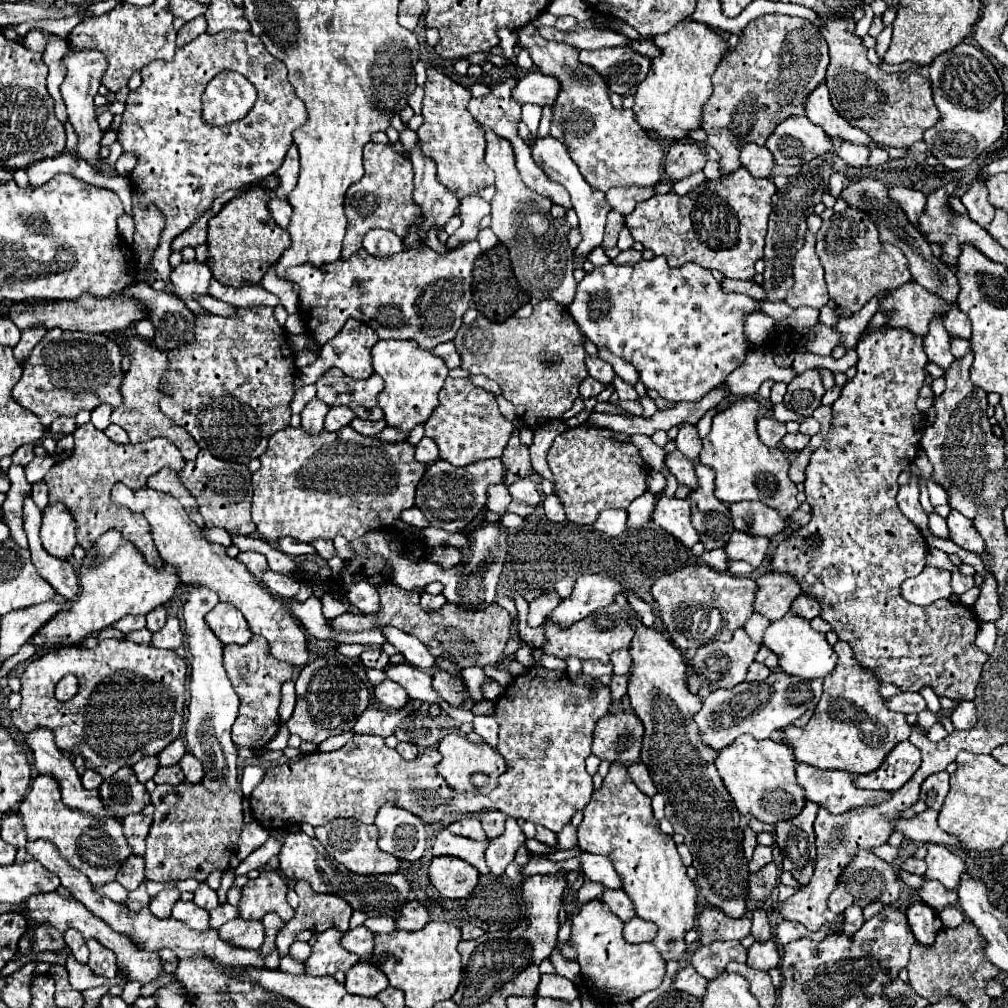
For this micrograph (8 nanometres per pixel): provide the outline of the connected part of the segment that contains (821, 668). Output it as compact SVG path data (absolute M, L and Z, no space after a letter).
M787 612L781 620L771 622L771 626L765 630L763 646L767 646L769 650L773 650L779 656L779 666L783 668L783 672L793 674L793 676L801 676L805 680L815 680L815 678L823 680L837 666L837 654L829 646L829 642L825 640L825 636L815 632L809 626L809 620L799 618L793 612Z

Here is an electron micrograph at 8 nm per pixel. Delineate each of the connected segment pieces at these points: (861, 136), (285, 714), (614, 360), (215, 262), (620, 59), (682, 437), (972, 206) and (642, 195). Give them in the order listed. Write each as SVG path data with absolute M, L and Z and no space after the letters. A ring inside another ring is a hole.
M821 82L809 94L809 98L805 98L805 116L813 124L821 126L827 136L839 136L839 138L849 140L853 144L865 144L865 146L871 144L871 138L865 132L861 132L859 128L855 128L849 122L845 122L839 116L839 112L833 108L825 82Z
M289 680L283 684L283 696L281 696L281 706L279 706L279 716L283 722L291 718L293 708L295 708L295 688L293 688L293 682Z
M601 348L601 350L599 350L599 358L601 358L601 360L605 360L605 362L609 362L609 364L613 366L615 374L617 374L619 378L623 378L625 382L629 382L631 386L635 386L635 384L639 382L639 374L637 374L637 370L635 370L629 362L625 362L623 358L619 358L619 356L611 354L611 352L609 352L609 350L605 350L605 348Z
M261 184L249 186L237 198L227 202L217 216L209 220L207 246L209 246L209 268L219 282L229 284L259 284L263 274L271 264L275 264L283 250L291 246L289 232L273 222L267 202L271 200L271 190Z
M631 46L601 48L595 52L581 50L579 60L593 66L605 78L611 92L621 96L635 92L651 68L651 58L637 54Z
M681 424L681 430L679 430L679 436L675 442L685 458L691 458L691 462L697 460L697 456L701 452L701 440L699 440L697 428L693 424Z
M975 180L971 184L971 188L963 194L961 198L963 206L967 208L967 214L973 222L977 222L979 226L987 228L989 222L993 220L995 208L989 204L987 200L987 190L985 190L985 180Z
M631 186L631 188L611 188L605 198L611 206L613 212L619 212L619 214L629 214L637 202L641 200L647 200L653 196L653 188L637 188L637 186Z

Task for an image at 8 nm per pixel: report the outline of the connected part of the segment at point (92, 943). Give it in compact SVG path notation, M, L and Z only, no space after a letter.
M87 940L87 946L91 950L89 956L89 968L105 978L115 978L117 976L117 964L115 964L115 954L101 946L97 940Z

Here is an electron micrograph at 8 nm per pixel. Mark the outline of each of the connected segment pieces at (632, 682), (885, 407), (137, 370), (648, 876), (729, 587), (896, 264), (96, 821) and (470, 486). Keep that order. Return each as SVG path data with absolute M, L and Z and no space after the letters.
M629 614L627 622L635 630L629 646L633 666L629 670L627 694L633 712L645 726L641 762L649 768L657 790L667 800L665 818L673 824L675 832L685 836L689 850L695 850L691 854L699 874L697 884L701 894L727 916L745 916L749 870L741 848L743 832L739 828L739 812L715 770L717 752L699 740L697 724L691 722L693 714L701 708L701 698L687 690L687 664L681 652L659 630L643 626L635 614Z
M879 328L871 334L867 334L859 344L857 344L857 354L859 354L859 360L857 360L857 374L853 380L849 380L845 386L843 386L843 392L839 396L839 400L835 400L833 404L833 420L831 420L831 430L829 434L825 436L823 444L811 454L811 460L809 460L809 466L805 470L805 494L807 494L807 502L811 504L811 522L807 526L801 526L797 528L787 540L783 540L775 552L771 554L771 562L769 562L769 570L771 572L787 572L787 574L793 574L797 578L797 582L801 582L801 590L803 594L811 594L811 598L817 598L819 600L819 606L821 606L821 618L825 622L831 624L831 630L839 636L839 640L845 640L851 644L851 648L855 650L855 658L859 660L861 666L865 668L871 668L883 682L891 682L895 686L899 686L903 692L911 690L911 692L917 692L921 690L923 686L931 686L935 690L937 696L947 696L951 700L971 700L975 696L975 688L977 688L977 682L979 682L979 676L981 676L981 668L985 664L985 660L989 658L985 652L981 652L975 644L975 636L977 636L977 630L979 630L979 622L977 618L973 616L973 612L963 606L963 604L955 604L951 600L937 600L935 604L931 606L913 606L909 602L905 602L899 594L899 588L901 588L901 582L907 580L909 576L917 576L923 568L925 568L925 554L927 554L927 544L925 544L925 538L921 538L921 532L901 514L901 510L897 508L897 476L915 460L917 456L917 450L919 450L919 442L923 438L923 430L925 430L925 418L921 416L921 412L917 410L915 402L919 398L919 388L923 386L923 380L925 380L925 362L927 362L927 356L923 352L923 340L921 338L915 338L909 330L901 330L901 328Z
M131 338L129 340L129 352L131 352L131 368L125 374L125 380L121 384L121 394L125 398L125 402L113 410L111 414L111 422L121 426L123 430L127 430L129 440L133 444L137 442L145 442L157 436L163 436L167 440L171 440L183 454L185 460L193 460L199 454L199 446L197 442L193 442L193 438L189 438L189 434L185 434L185 430L181 430L181 426L177 426L173 420L169 420L167 416L161 414L159 410L159 400L165 396L161 392L161 378L165 376L165 370L169 368L169 358L163 350L143 342L141 338Z
M613 762L603 786L593 792L591 802L583 810L585 818L579 824L579 848L585 852L607 856L617 868L625 894L635 906L635 914L657 926L653 946L669 960L683 960L685 932L697 922L697 888L687 876L687 868L677 854L673 838L659 830L659 822L651 810L651 798L645 796L627 776L623 764Z
M705 564L683 566L665 572L651 586L651 598L657 604L659 618L667 630L667 638L679 648L701 648L713 640L729 640L735 630L743 628L753 614L755 580L747 576L731 576L717 572Z
M851 206L823 222L817 232L817 256L825 268L831 300L851 312L859 312L879 292L899 288L911 280L903 252L895 246L881 246L875 224L869 222L861 210Z
M37 776L31 784L31 792L21 800L17 812L23 820L27 840L49 840L57 846L59 854L83 872L95 888L101 888L115 880L121 864L131 854L131 846L123 834L123 826L117 818L97 818L83 810L73 810L61 802L59 786L51 776Z
M501 458L481 460L463 468L457 468L445 460L435 460L417 484L417 508L423 510L425 518L429 518L429 526L459 532L485 508L487 488L503 484L505 474L507 470Z

